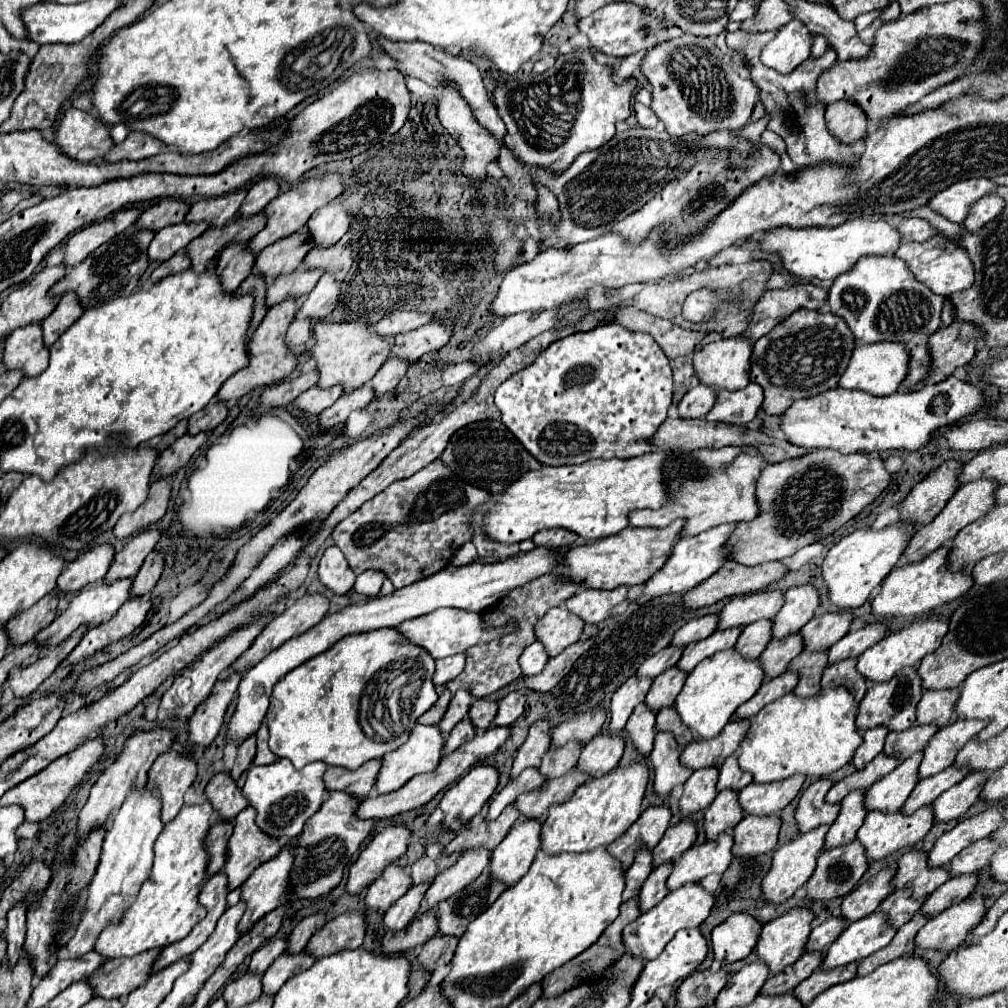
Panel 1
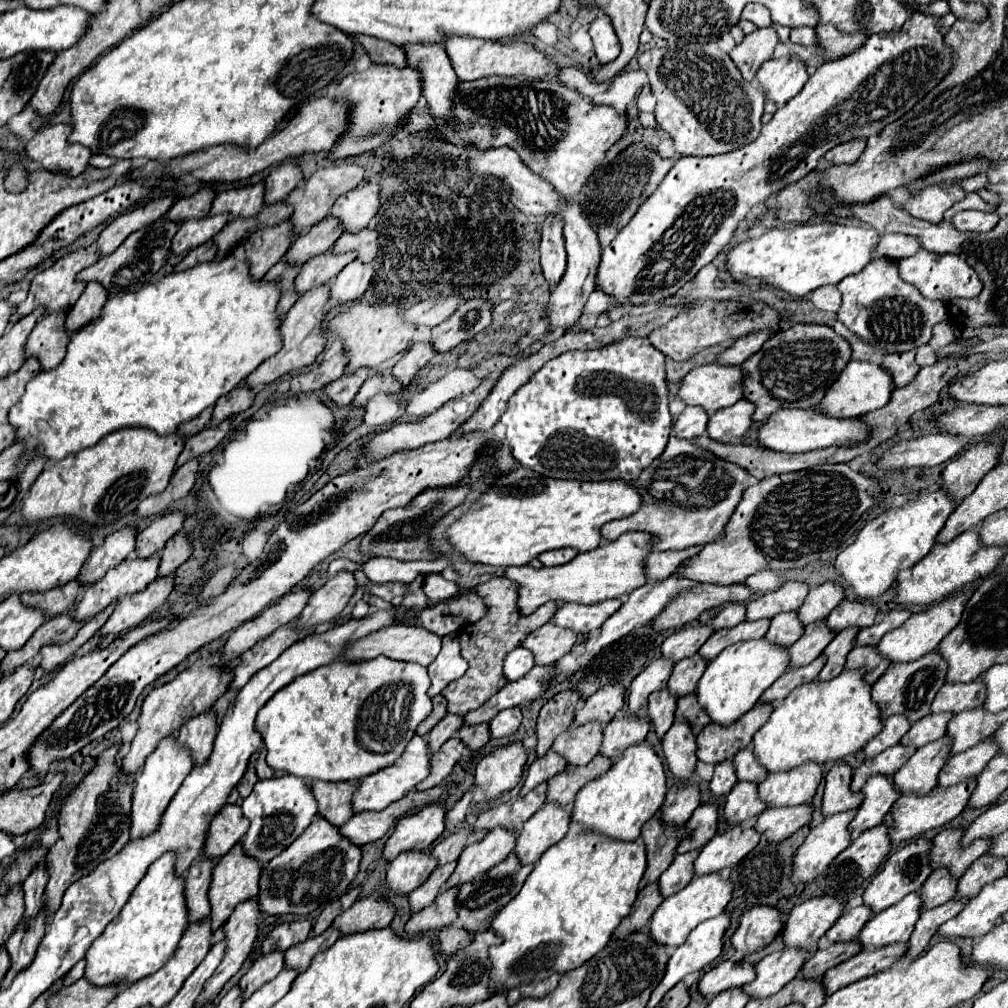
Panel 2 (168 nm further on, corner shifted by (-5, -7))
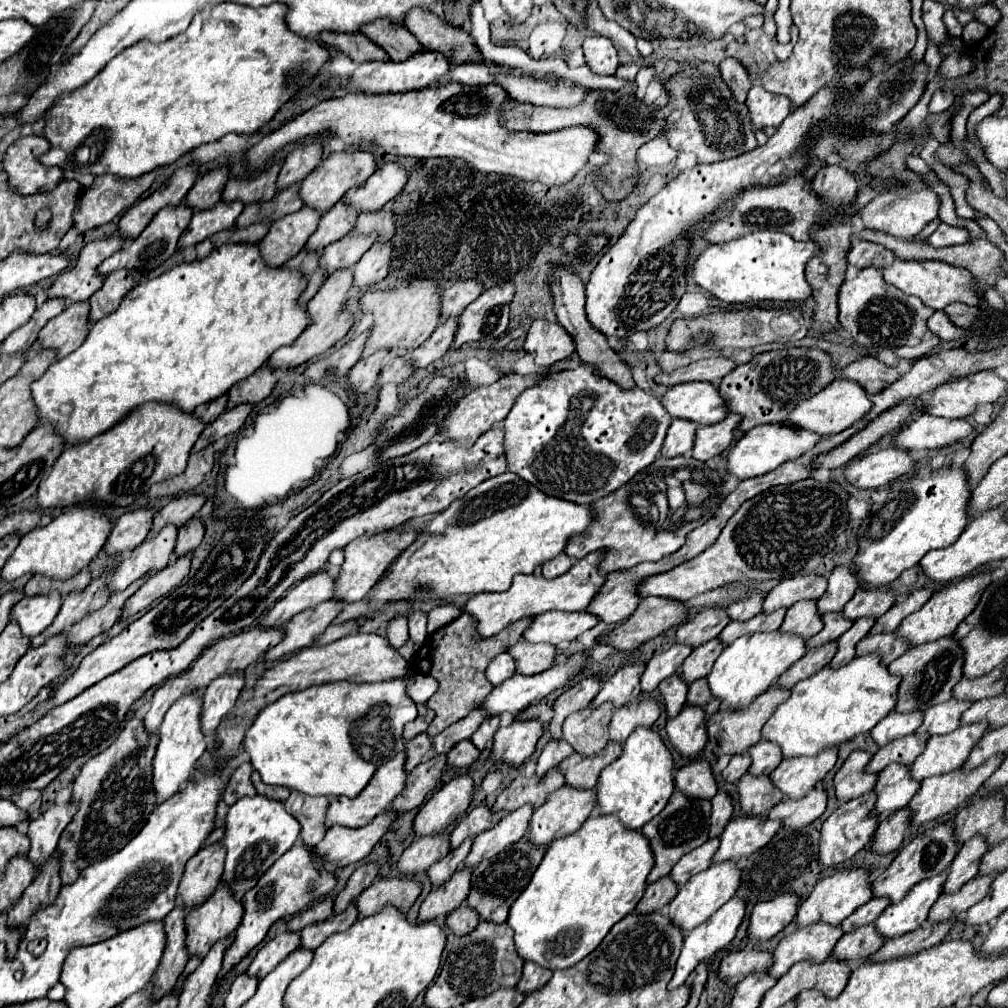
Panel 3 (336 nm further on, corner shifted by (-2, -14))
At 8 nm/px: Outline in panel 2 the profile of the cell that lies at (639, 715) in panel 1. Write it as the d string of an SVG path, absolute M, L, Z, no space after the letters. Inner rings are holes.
M660 689L648 697L648 717L656 727L658 737L664 737L664 733L674 723L674 711L676 711L678 697L672 695L668 689Z

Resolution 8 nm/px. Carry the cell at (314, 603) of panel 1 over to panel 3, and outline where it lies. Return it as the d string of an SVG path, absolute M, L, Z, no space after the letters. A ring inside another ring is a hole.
M415 530L381 532L377 536L361 536L361 538L353 540L351 544L347 544L345 546L345 562L335 580L333 596L343 604L353 604L353 602L363 600L371 592L371 588L377 584L381 574L387 570L387 566L397 558L397 554L401 554L403 550L407 550L409 544L413 544L415 536L417 536Z

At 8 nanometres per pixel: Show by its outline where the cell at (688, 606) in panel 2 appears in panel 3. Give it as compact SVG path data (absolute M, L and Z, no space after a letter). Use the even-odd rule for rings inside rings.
M649 596L639 604L629 620L621 624L621 628L615 628L605 636L603 644L613 644L617 650L635 650L665 630L683 624L689 610L691 608L681 600Z

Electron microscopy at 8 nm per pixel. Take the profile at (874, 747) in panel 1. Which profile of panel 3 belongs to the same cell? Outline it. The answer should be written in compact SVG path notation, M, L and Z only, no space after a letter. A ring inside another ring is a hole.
M891 712L889 716L885 716L885 720L881 720L881 724L877 724L877 728L873 728L871 738L881 748L881 746L885 746L897 738L913 734L921 726L921 720L923 720L921 714Z

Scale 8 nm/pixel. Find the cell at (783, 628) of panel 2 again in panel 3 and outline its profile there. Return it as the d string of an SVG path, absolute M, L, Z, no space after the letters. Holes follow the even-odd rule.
M809 600L809 602L797 602L787 610L779 632L793 634L807 640L817 632L821 632L821 628L823 628L823 622L821 622L821 616L817 614L817 606L815 602Z

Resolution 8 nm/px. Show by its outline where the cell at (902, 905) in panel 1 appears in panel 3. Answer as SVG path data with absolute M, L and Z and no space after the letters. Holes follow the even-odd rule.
M971 840L969 844L965 844L965 848L961 848L961 852L955 856L955 860L951 862L951 866L947 870L943 894L959 892L965 882L975 878L977 868L979 868L979 860L985 852L987 852L985 840Z

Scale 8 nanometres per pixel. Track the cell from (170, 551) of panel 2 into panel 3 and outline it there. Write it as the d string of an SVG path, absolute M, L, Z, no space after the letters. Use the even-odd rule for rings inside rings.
M193 516L193 520L189 520L189 524L185 524L185 526L179 528L177 544L175 544L175 550L173 550L175 558L193 554L199 548L201 540L203 540L203 534L205 534L203 522L197 516Z

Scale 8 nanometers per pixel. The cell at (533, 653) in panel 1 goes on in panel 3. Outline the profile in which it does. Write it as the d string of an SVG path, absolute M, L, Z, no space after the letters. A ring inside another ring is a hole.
M503 652L503 654L499 654L499 656L495 656L491 660L491 664L487 666L485 674L487 674L487 680L493 686L497 686L497 684L503 684L503 680L507 680L509 676L515 676L517 668L515 668L513 658L507 652Z

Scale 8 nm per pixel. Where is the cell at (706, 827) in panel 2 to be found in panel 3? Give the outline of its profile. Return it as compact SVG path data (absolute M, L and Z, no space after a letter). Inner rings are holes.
M717 792L711 800L711 818L709 818L709 838L715 838L723 832L733 812L731 798L725 792Z

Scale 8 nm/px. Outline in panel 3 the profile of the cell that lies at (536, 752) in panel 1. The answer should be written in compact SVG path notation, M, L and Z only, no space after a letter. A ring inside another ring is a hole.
M585 678L571 688L567 688L553 704L553 718L549 722L549 734L553 740L561 738L561 724L567 716L587 708L587 704L595 698L599 692L599 680L597 678Z

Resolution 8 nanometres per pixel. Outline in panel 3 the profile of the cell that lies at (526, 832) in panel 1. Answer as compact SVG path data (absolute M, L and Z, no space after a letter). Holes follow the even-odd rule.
M559 788L549 800L537 808L529 822L529 842L533 846L549 846L553 840L573 834L595 808L593 790Z

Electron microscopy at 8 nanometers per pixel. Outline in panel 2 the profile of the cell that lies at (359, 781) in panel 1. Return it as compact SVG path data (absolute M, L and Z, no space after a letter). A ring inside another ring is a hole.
M306 781L316 803L318 815L340 827L352 817L352 793L356 791L354 783L326 783L326 781Z

